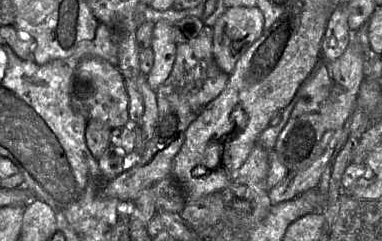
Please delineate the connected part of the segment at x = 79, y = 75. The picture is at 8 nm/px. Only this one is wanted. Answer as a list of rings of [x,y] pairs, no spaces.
[[[87,58],[78,64],[70,86],[70,98],[73,108],[88,121],[100,121],[111,129],[128,125],[129,99],[124,78],[118,67],[103,59]]]

